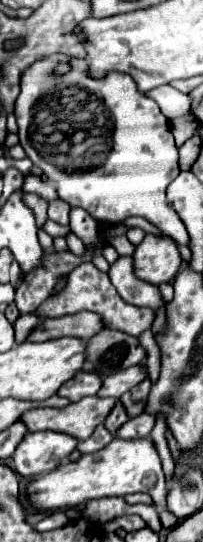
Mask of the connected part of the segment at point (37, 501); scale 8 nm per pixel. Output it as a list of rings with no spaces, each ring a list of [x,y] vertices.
[[[112,439],[104,449],[96,453],[86,453],[78,461],[66,461],[54,471],[32,479],[26,487],[28,503],[42,513],[66,511],[82,503],[88,503],[92,499],[124,497],[128,493],[138,493],[138,491],[148,493],[160,509],[166,509],[166,493],[168,493],[166,477],[162,471],[158,451],[150,439],[138,439],[138,441]]]

